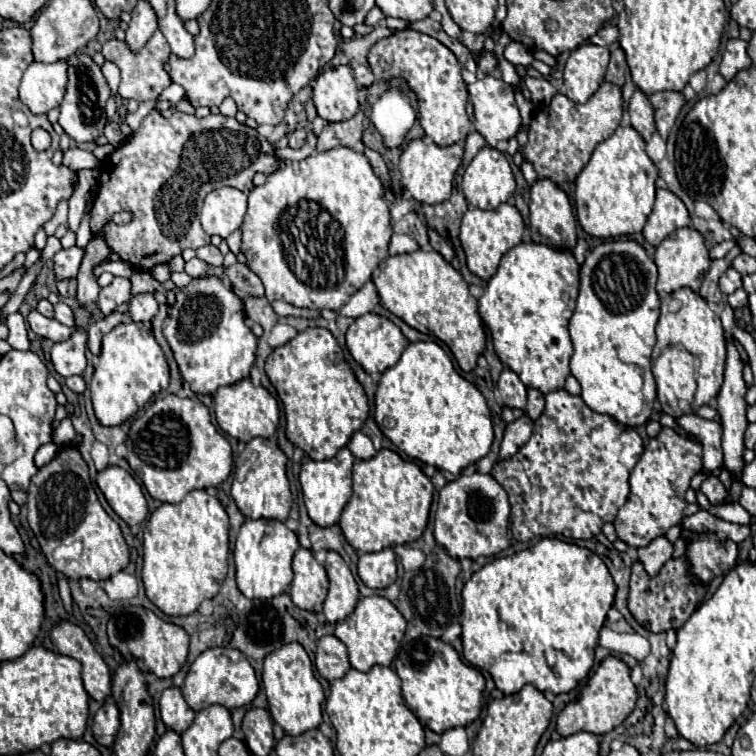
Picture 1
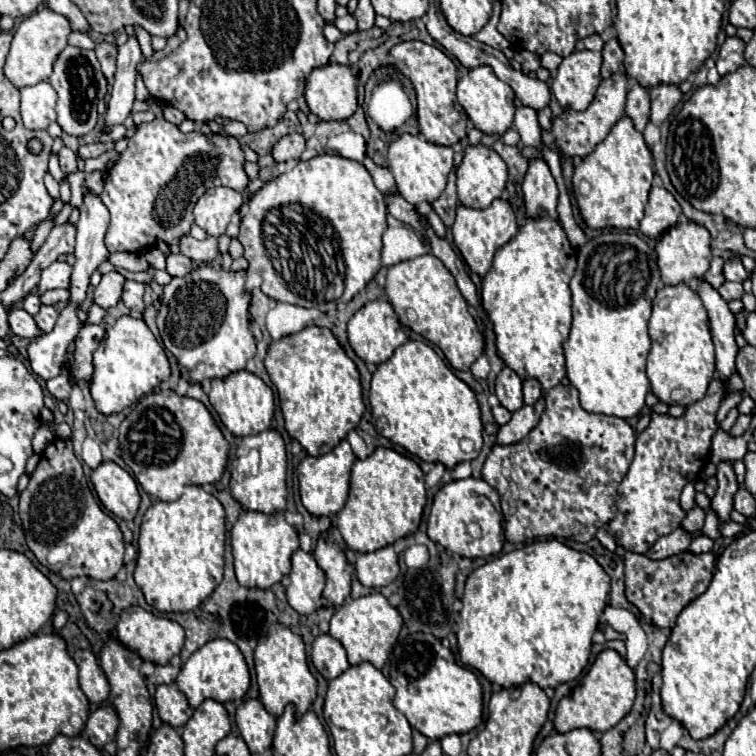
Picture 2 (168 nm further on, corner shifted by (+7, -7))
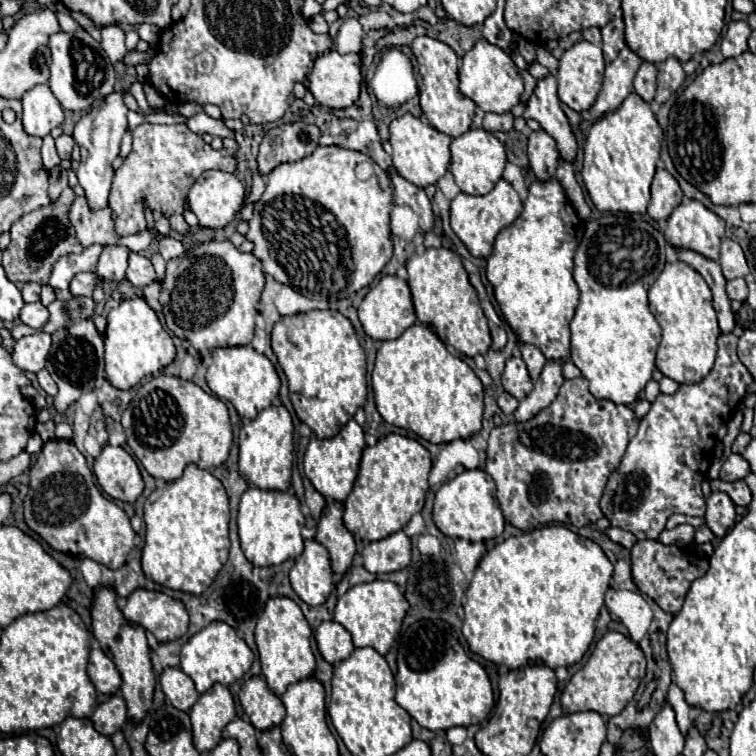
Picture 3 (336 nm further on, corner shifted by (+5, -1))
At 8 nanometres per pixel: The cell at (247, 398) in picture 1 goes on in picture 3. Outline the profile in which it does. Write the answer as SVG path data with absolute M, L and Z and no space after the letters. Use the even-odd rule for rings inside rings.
M252 346L214 348L212 362L206 370L206 382L218 398L232 402L242 418L254 418L260 410L264 410L264 406L272 404L280 390L280 378L274 364Z

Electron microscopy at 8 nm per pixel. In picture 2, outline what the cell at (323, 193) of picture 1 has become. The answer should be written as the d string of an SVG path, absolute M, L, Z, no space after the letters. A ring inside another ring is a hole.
M320 154L312 160L298 162L250 198L242 214L238 240L250 264L248 272L262 276L262 292L268 298L302 308L330 310L340 300L350 302L380 270L382 234L388 226L386 214L384 194L374 186L370 172L360 162L336 154Z

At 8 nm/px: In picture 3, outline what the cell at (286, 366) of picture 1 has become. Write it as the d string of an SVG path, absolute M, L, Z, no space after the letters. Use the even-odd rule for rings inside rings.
M310 310L280 318L272 328L272 350L288 378L290 400L298 418L308 424L318 438L332 438L366 402L366 354L358 342L352 322L338 310Z

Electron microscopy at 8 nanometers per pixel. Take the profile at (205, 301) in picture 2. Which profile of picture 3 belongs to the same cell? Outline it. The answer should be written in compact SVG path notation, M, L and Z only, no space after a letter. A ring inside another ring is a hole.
M210 240L192 246L184 256L166 262L166 278L162 280L160 304L166 318L166 326L178 336L188 340L206 358L216 346L246 346L254 336L254 318L258 314L256 304L264 290L262 262L254 254L240 252L230 240Z

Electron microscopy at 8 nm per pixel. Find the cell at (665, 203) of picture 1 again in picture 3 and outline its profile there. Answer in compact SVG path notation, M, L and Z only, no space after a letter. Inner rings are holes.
M664 168L656 170L652 180L652 200L648 204L648 216L652 220L666 220L672 210L682 202L684 194L678 180Z

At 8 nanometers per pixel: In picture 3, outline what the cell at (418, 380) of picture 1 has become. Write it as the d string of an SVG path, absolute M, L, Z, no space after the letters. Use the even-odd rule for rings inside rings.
M416 322L400 338L382 342L372 370L372 388L376 408L388 424L412 430L428 442L470 438L482 428L482 382L462 358L446 348L430 324Z

